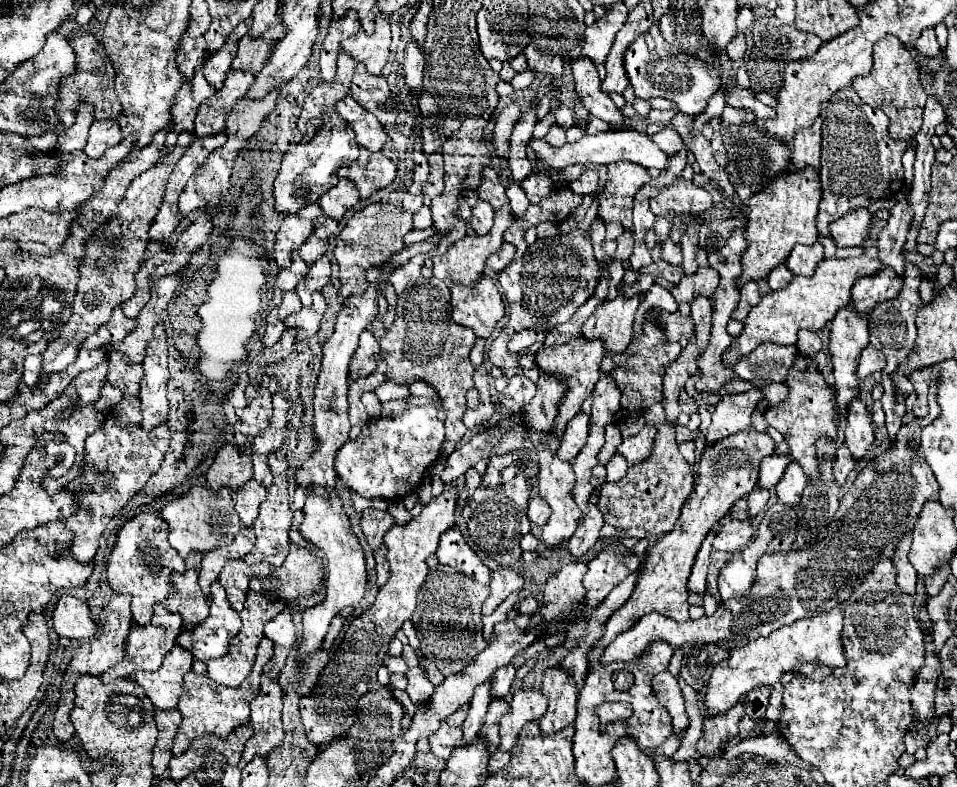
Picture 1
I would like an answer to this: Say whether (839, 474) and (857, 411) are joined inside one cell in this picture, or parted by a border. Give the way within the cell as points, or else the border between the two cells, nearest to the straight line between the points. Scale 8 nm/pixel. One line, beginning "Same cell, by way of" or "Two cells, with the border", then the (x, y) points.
Two cells, with the border (845, 442), (848, 446), (848, 449), (850, 449), (850, 451), (852, 452), (854, 459), (858, 460)

